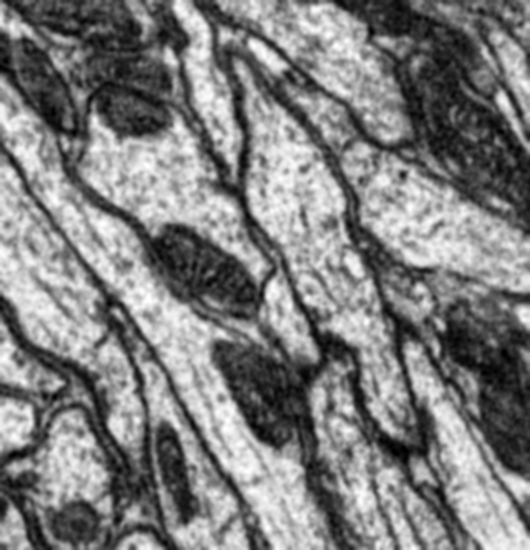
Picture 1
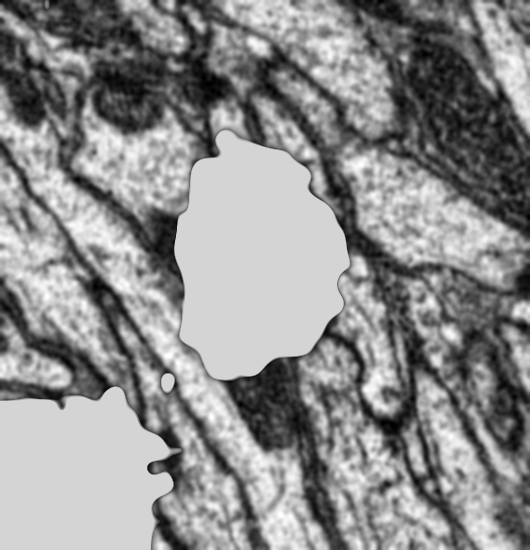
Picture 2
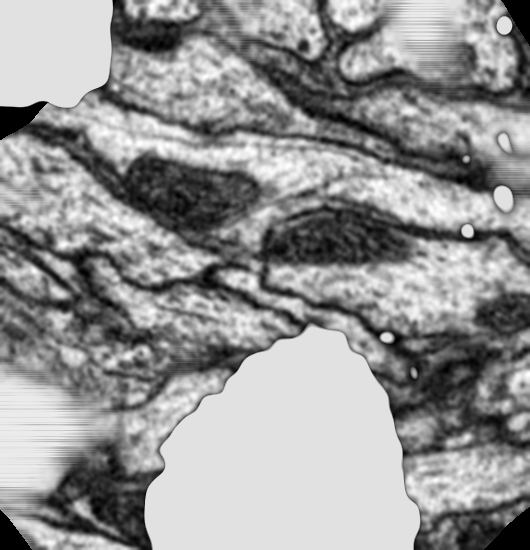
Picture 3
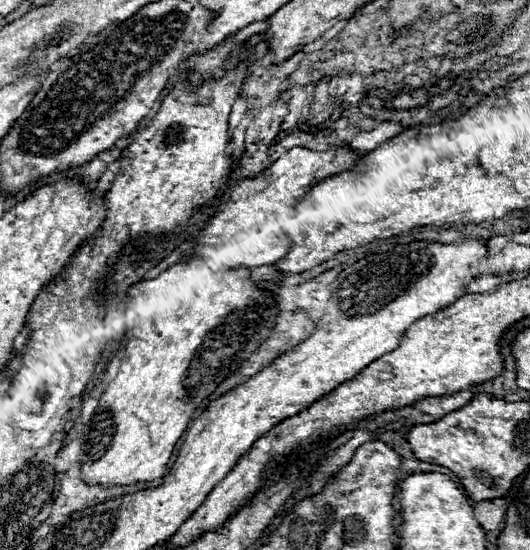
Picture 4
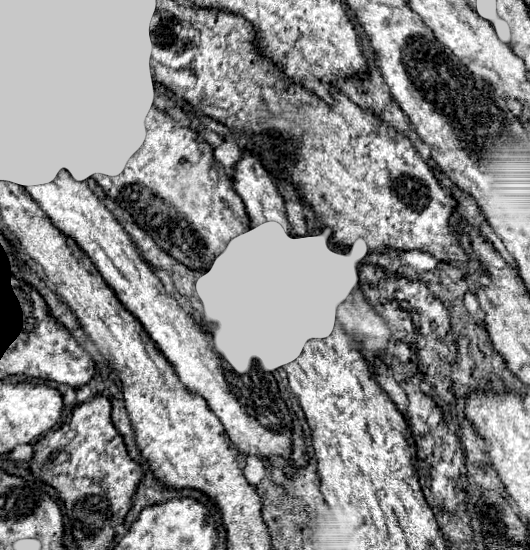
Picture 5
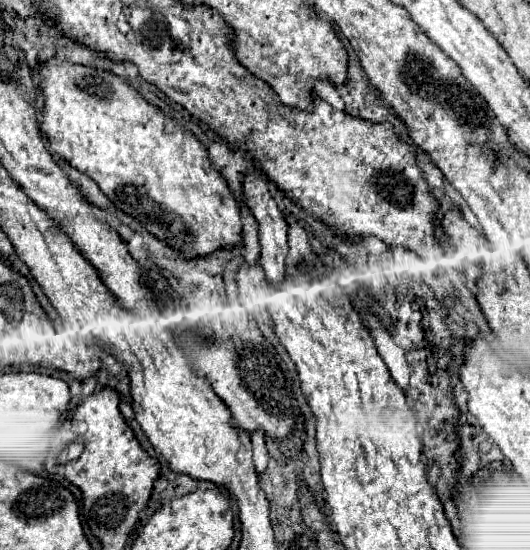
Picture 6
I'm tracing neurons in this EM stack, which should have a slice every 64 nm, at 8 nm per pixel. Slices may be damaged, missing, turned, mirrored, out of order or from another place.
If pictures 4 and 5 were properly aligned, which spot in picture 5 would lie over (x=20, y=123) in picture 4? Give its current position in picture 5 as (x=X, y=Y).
(x=437, y=40)

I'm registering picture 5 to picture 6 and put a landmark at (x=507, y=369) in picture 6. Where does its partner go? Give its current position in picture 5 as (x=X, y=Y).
(x=503, y=374)

